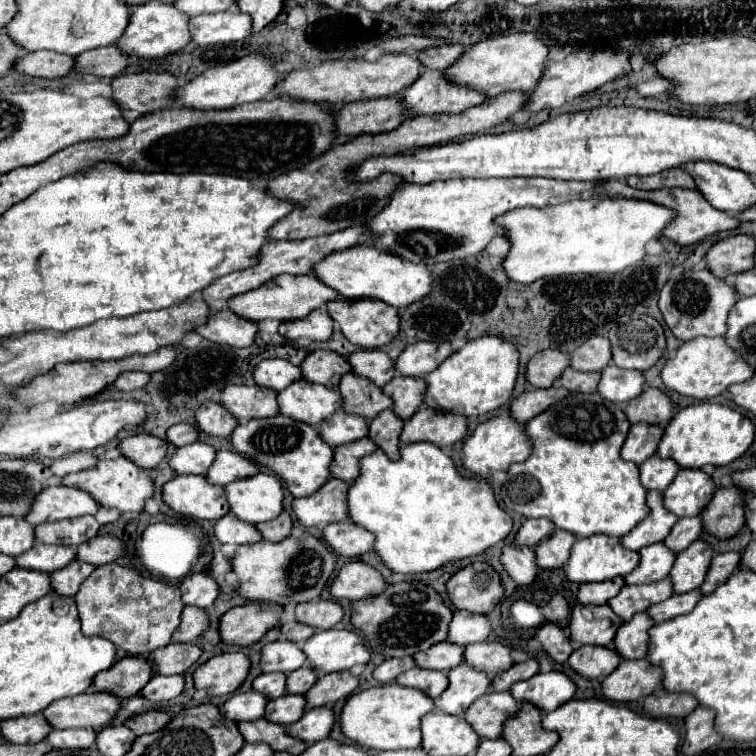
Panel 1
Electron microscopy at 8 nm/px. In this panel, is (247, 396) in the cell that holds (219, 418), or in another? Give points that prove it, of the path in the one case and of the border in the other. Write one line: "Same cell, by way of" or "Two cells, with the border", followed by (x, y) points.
Two cells, with the border (215, 399), (216, 402), (219, 402), (222, 405), (222, 408), (225, 408), (229, 413), (231, 413), (231, 415), (238, 422)

